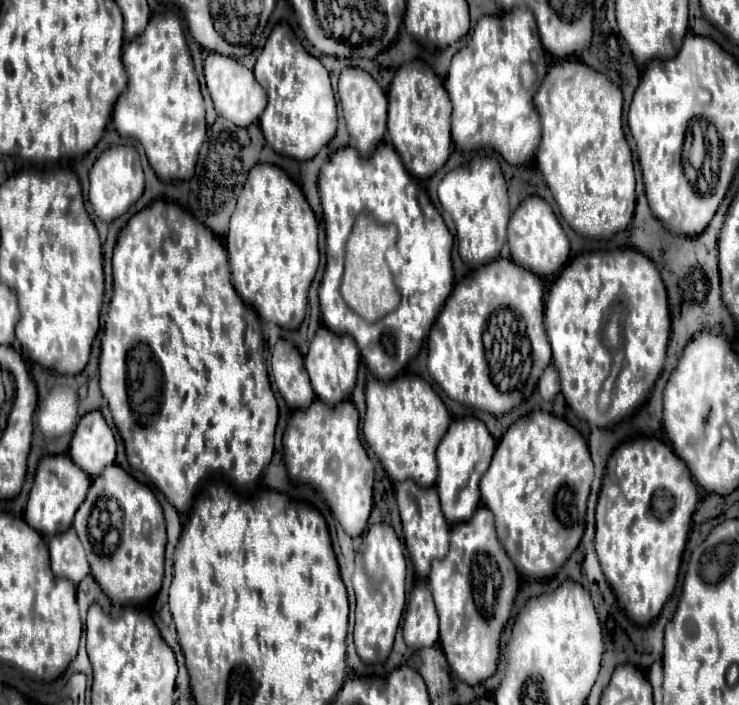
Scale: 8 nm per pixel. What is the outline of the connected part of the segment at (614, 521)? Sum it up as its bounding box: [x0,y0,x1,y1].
[595,437,699,625]

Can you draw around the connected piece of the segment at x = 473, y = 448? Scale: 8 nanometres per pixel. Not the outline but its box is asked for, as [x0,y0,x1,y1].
[437,417,495,523]

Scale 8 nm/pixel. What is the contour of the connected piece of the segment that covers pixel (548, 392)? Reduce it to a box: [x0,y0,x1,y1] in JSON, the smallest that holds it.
[539,363,559,401]

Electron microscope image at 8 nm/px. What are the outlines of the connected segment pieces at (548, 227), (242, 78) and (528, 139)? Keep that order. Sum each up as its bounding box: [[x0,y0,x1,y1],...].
[[509,195,569,277],[203,53,267,127],[445,9,545,165]]

